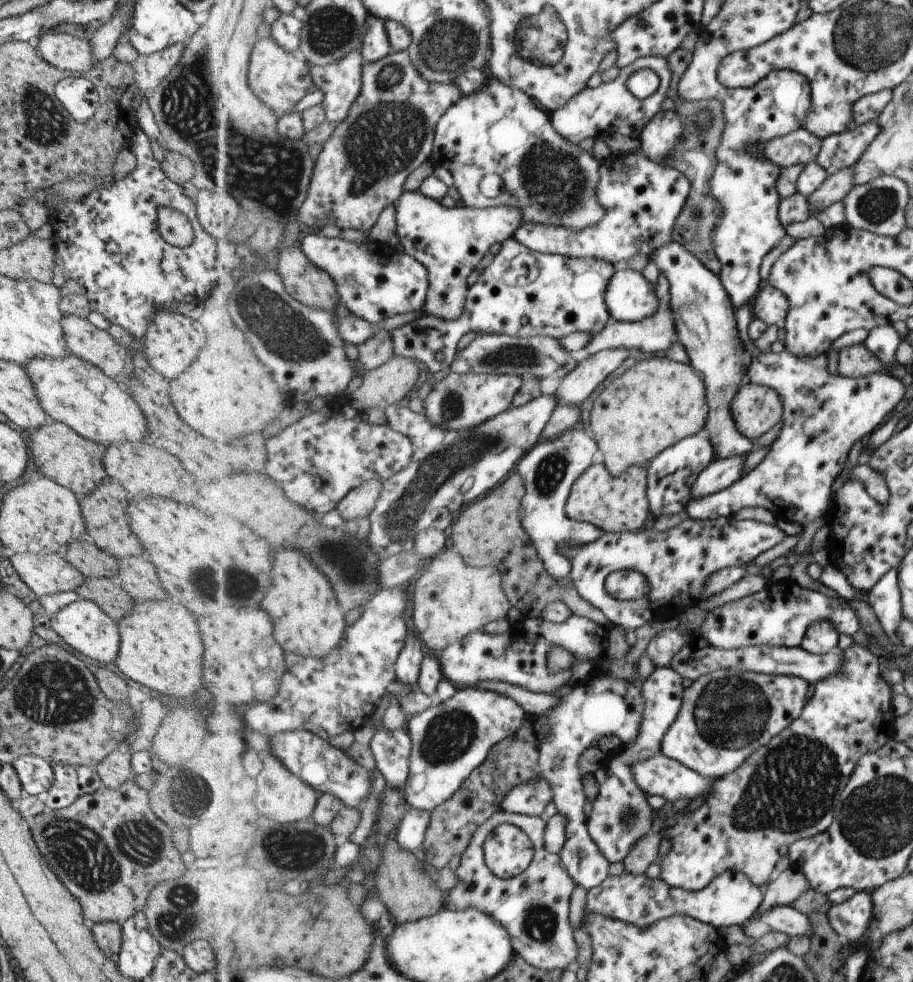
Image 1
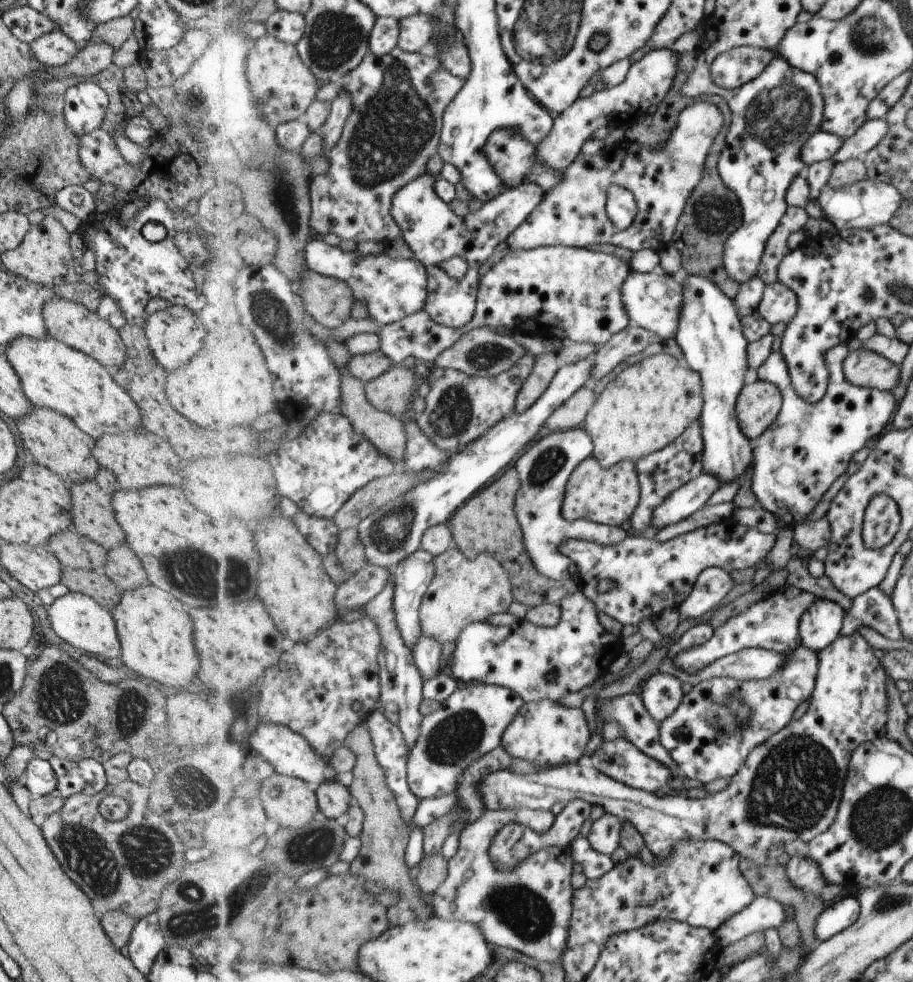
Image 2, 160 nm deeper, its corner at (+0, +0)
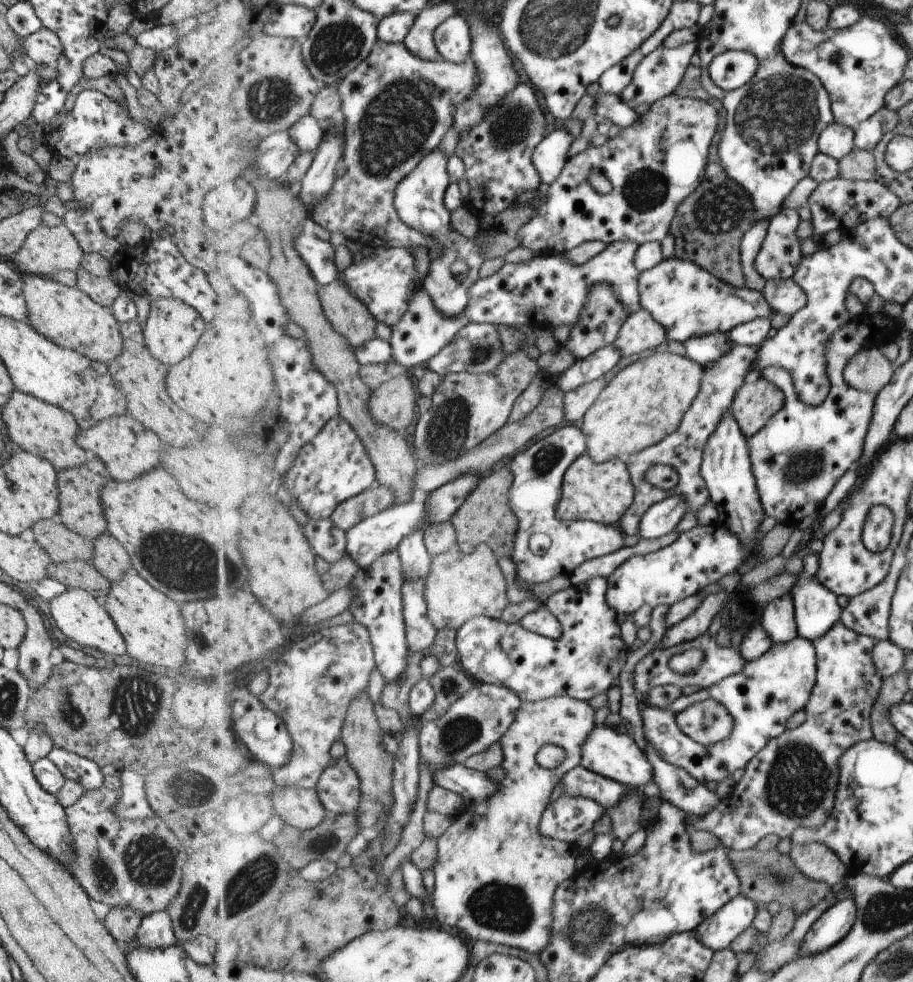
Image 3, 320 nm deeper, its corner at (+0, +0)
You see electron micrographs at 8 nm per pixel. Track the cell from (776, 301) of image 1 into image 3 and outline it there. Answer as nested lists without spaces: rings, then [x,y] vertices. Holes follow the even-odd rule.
[[[793,278],[769,279],[764,290],[767,304],[771,304],[773,312],[793,316],[808,304],[805,290]]]

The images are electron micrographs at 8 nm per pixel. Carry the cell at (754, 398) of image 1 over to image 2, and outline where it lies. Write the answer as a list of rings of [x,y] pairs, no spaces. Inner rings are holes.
[[[761,380],[749,382],[736,404],[740,427],[755,442],[776,422],[783,406],[784,395],[776,384]]]

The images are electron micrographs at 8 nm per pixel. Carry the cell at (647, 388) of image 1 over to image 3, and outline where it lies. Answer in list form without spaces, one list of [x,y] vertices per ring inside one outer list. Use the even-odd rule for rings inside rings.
[[[653,352],[651,356],[637,360],[618,372],[579,423],[588,438],[587,454],[597,464],[603,464],[618,457],[628,458],[636,455],[673,435],[700,395],[704,372],[705,368],[696,361],[671,352]]]

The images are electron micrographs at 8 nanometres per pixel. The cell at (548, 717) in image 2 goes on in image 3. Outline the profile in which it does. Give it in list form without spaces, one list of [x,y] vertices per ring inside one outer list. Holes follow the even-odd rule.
[[[569,696],[552,697],[538,702],[522,702],[515,722],[501,738],[504,752],[502,768],[506,776],[497,794],[483,804],[467,803],[460,810],[455,822],[438,839],[437,864],[434,868],[436,883],[433,908],[442,928],[456,930],[475,941],[491,942],[516,947],[529,954],[541,956],[553,940],[553,910],[557,888],[569,882],[578,872],[577,860],[581,849],[575,843],[543,836],[540,824],[548,811],[549,798],[563,776],[581,765],[585,742],[596,724],[596,712],[589,702]],[[545,744],[556,745],[565,751],[564,761],[556,768],[542,768],[537,762],[537,752]]]

